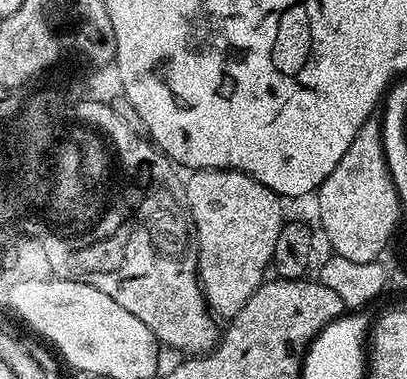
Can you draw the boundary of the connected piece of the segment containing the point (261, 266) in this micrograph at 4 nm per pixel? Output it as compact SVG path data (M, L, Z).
M235 169L191 172L185 178L184 188L192 237L196 242L196 268L202 295L219 318L232 318L252 299L271 268L276 235L280 235L284 223L283 198L264 187L264 183Z

